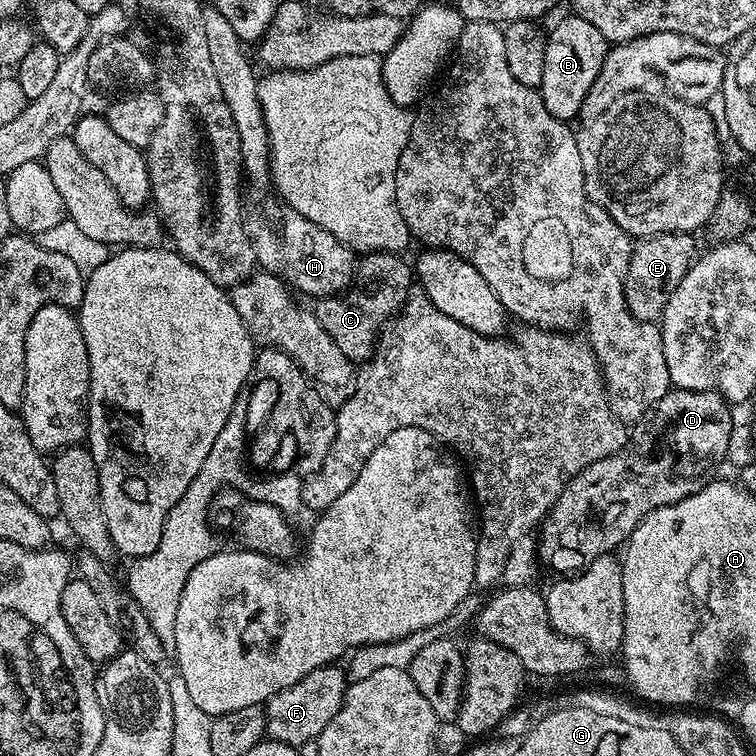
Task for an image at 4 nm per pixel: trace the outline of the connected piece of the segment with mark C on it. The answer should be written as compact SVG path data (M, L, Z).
M395 252L367 253L358 264L358 276L364 279L364 285L357 292L348 290L315 301L314 315L322 330L334 338L334 346L338 346L338 350L342 350L348 360L367 361L376 351L376 338L382 325L391 321L407 303L408 294L414 288L414 268L404 258Z

